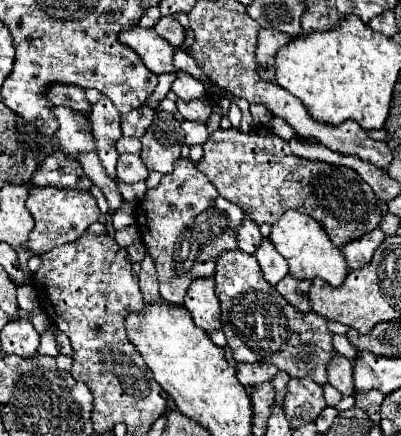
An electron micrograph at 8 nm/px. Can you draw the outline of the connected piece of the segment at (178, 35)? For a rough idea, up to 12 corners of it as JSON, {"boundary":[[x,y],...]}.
{"boundary":[[162,17],[154,29],[176,49],[186,31],[174,17]]}

